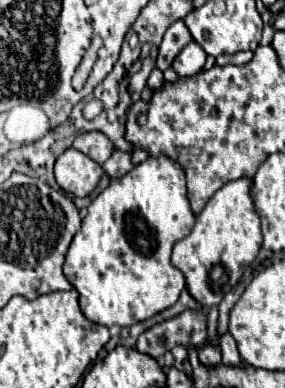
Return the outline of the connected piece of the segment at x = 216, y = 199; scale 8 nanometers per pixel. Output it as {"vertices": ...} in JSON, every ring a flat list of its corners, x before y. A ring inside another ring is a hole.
{"vertices":[[245,177,225,183,209,199,209,203,205,205,201,215,197,215,197,223,191,229,191,233,173,247,171,263,183,271,183,275,187,279,187,291,203,307,217,305,219,297,223,297,223,293,239,281,239,277,243,275,243,267,249,265,259,253,263,235,261,235,261,221,255,211,255,201,253,201,251,189,253,189,253,181,245,179],[213,265,223,265,223,269,229,277,229,283,227,283,227,287,221,289,221,293,215,293,211,289,211,283,207,277]]}

